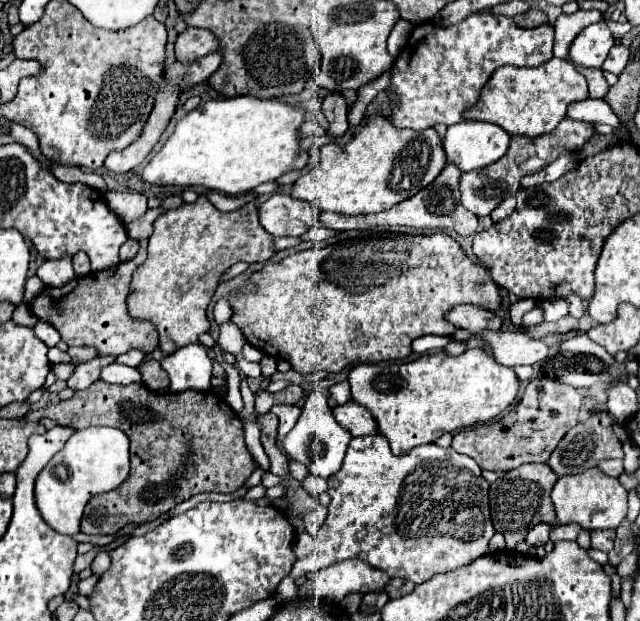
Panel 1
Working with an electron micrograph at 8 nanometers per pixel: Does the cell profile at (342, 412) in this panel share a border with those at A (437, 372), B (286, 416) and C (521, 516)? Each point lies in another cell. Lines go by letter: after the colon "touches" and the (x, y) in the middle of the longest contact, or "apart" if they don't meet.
A: touches (368, 411)
B: apart
C: apart

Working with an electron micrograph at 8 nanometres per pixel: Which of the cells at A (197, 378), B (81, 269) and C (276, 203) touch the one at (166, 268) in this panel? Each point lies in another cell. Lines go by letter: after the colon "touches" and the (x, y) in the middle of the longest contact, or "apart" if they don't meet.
A: touches (181, 347)
B: apart
C: touches (260, 222)

